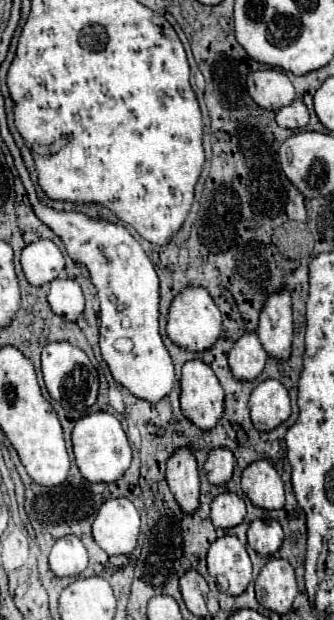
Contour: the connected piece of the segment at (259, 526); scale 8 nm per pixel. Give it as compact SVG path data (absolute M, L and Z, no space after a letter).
M254 520L248 528L248 546L260 556L276 554L282 540L282 526L276 520Z

